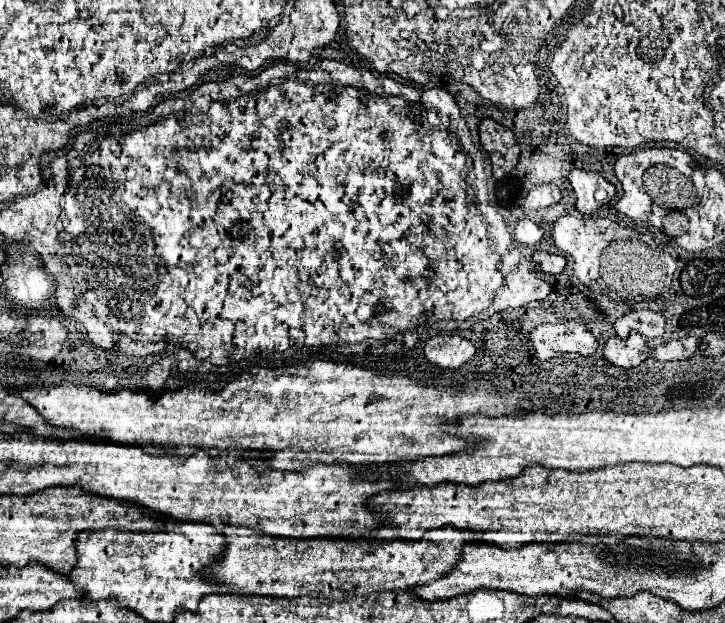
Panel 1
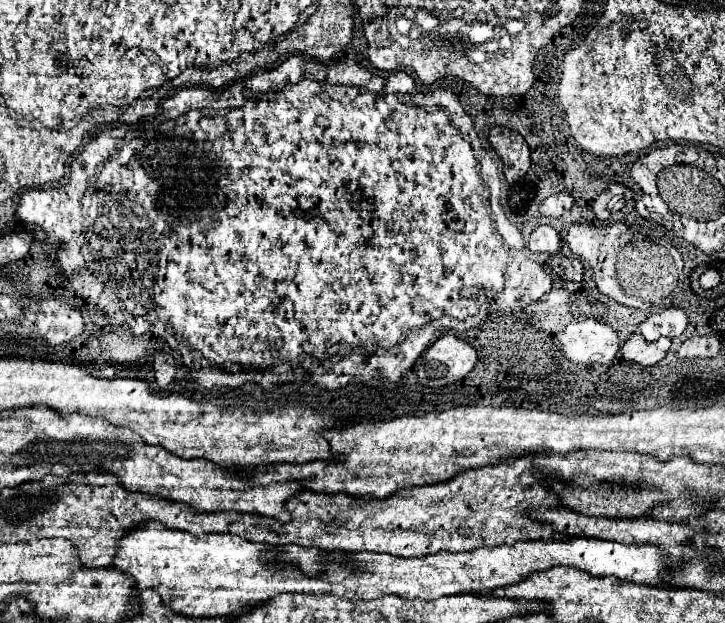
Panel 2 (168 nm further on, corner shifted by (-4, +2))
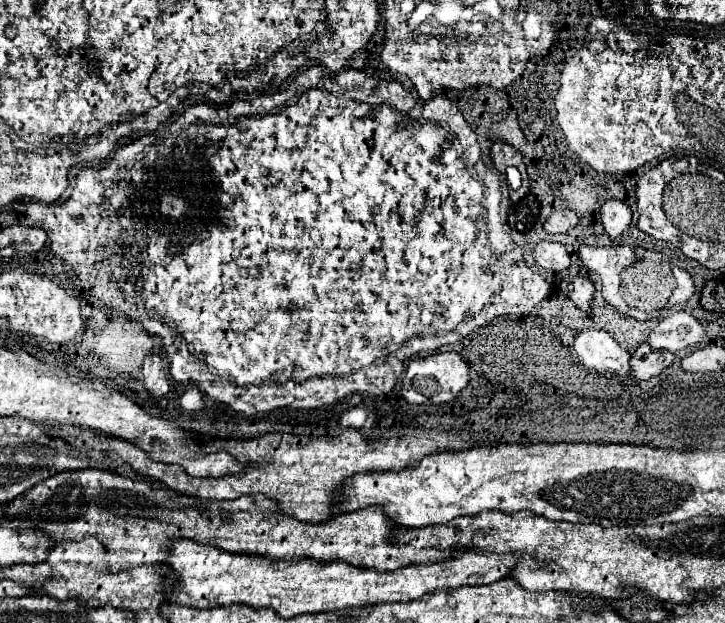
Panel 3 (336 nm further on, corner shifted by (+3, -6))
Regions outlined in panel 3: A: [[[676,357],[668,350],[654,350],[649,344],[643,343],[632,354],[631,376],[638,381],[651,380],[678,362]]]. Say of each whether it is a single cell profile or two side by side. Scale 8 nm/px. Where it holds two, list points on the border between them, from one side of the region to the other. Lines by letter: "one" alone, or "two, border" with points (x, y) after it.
A: one

